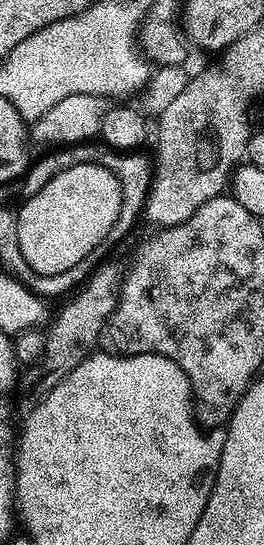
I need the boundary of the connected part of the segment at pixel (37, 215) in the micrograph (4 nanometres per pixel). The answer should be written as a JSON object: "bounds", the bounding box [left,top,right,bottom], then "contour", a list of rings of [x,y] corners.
{"bounds":[17,164,122,275],"contour":[[[81,164],[72,166],[69,170],[61,170],[57,178],[46,183],[17,209],[18,239],[25,261],[41,275],[60,275],[63,270],[77,266],[77,262],[81,262],[95,247],[104,243],[109,230],[117,222],[121,204],[122,188],[119,180],[105,166]]]}

